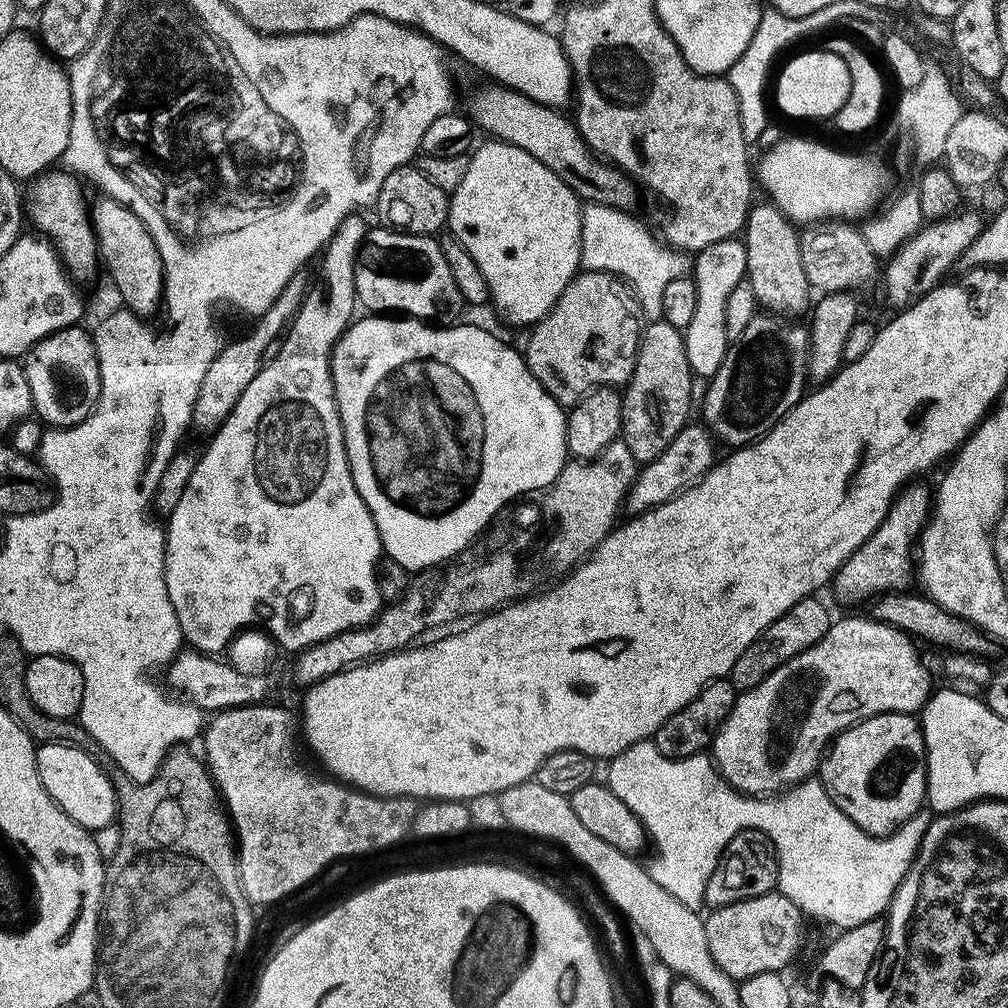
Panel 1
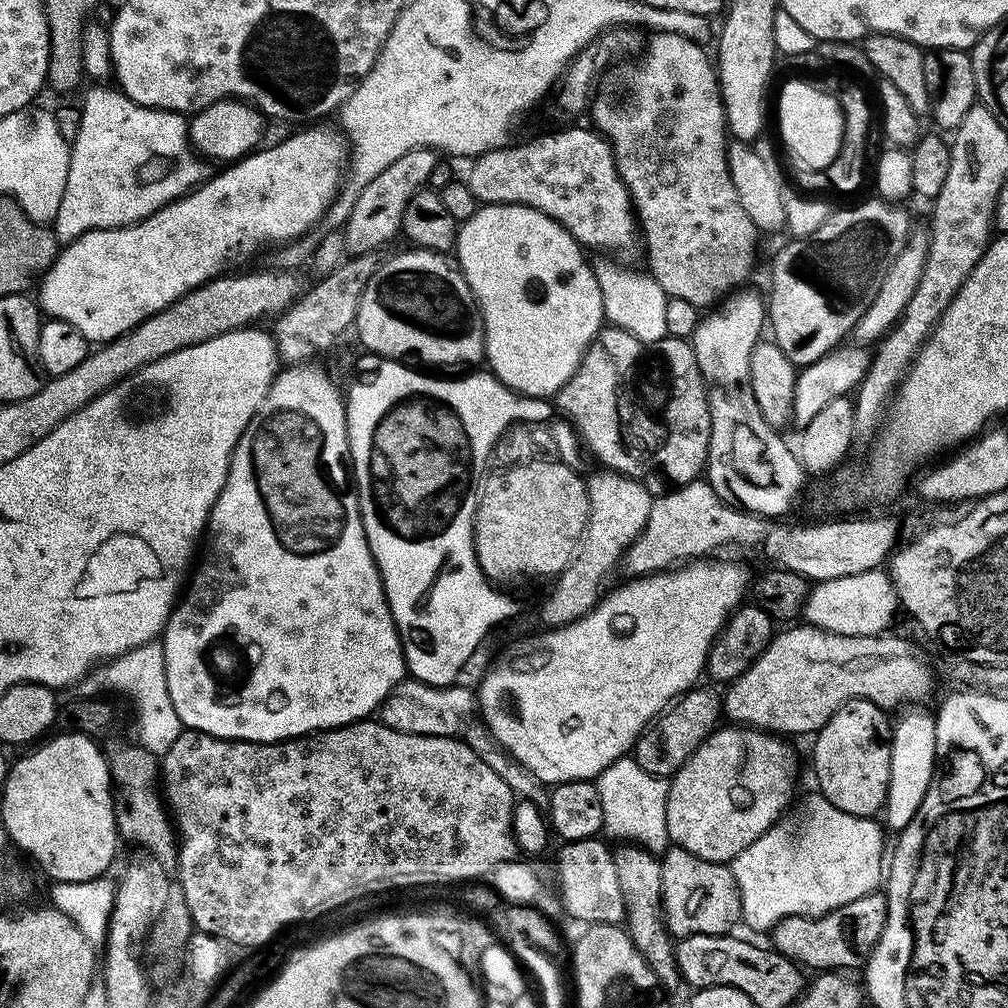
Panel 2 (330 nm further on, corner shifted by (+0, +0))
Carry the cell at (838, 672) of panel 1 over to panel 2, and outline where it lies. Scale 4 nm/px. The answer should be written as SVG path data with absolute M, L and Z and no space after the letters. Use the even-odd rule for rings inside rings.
M747 726L717 727L690 754L688 761L671 777L664 813L669 841L698 858L719 864L731 862L750 842L762 838L777 823L792 796L792 752L779 735Z

